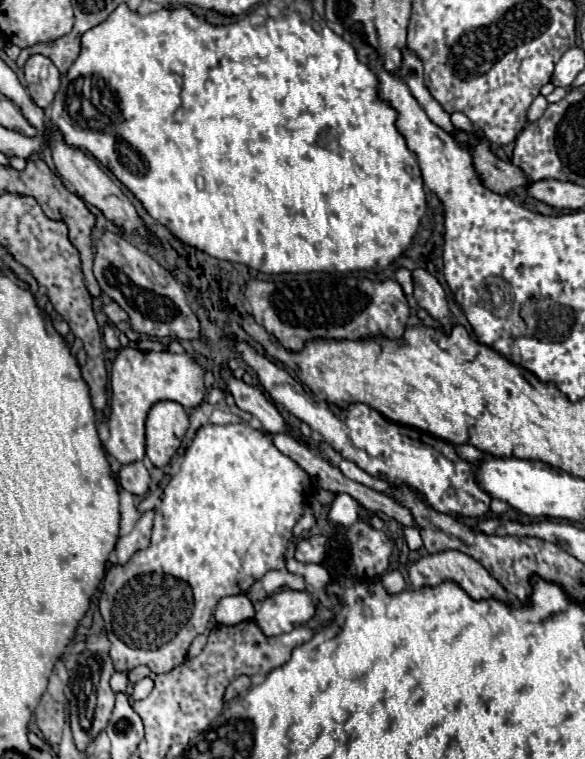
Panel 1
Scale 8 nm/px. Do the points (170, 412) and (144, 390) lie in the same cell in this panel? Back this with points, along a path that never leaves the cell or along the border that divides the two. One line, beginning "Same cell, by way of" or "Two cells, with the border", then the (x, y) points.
Two cells, with the border (146, 456), (145, 422), (152, 405), (161, 400), (175, 401), (183, 405), (185, 410), (188, 411)

